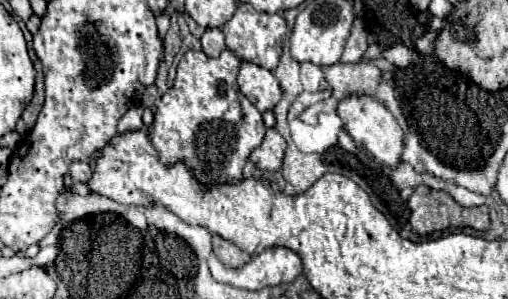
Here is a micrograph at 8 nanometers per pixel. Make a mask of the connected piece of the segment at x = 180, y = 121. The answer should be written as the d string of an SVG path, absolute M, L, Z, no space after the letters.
M189 50L179 66L175 84L163 94L155 110L151 142L157 148L161 162L173 164L183 160L195 170L205 184L239 180L245 160L265 136L261 112L241 94L237 86L239 58L225 50L219 58L207 58L201 52Z

